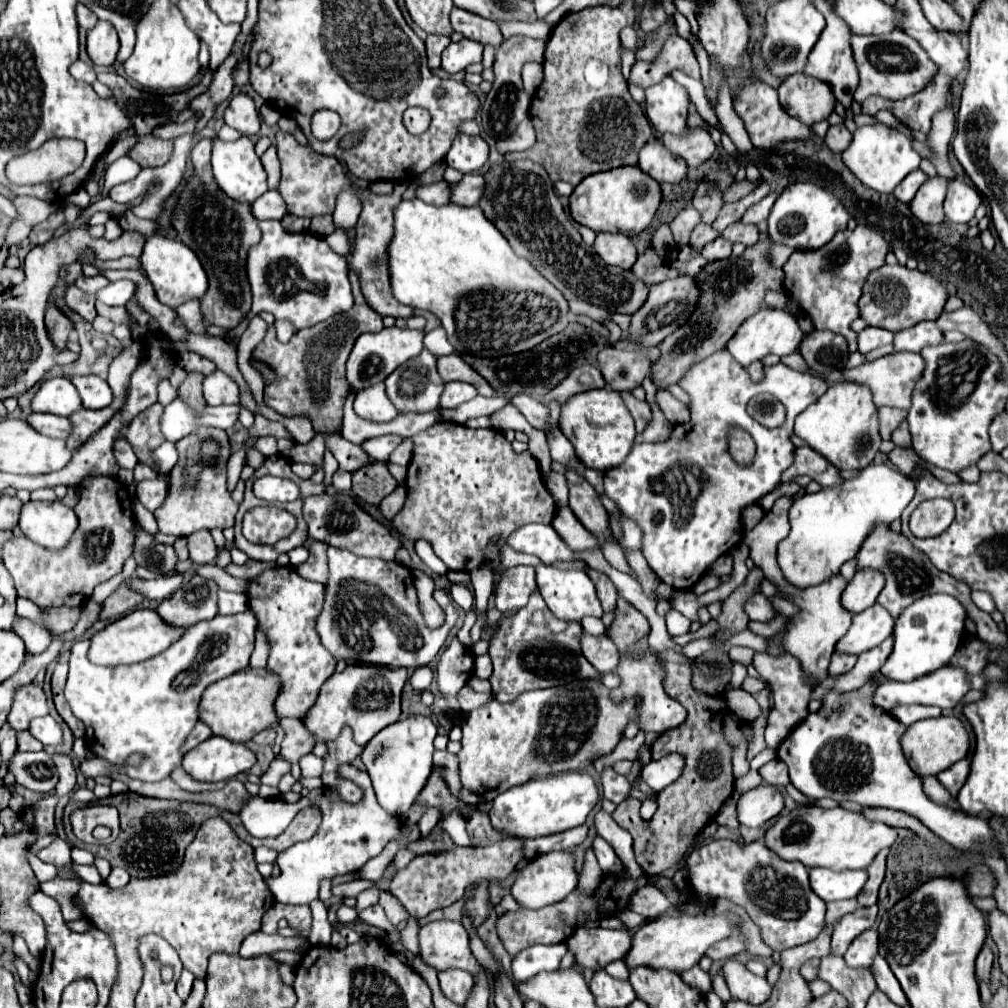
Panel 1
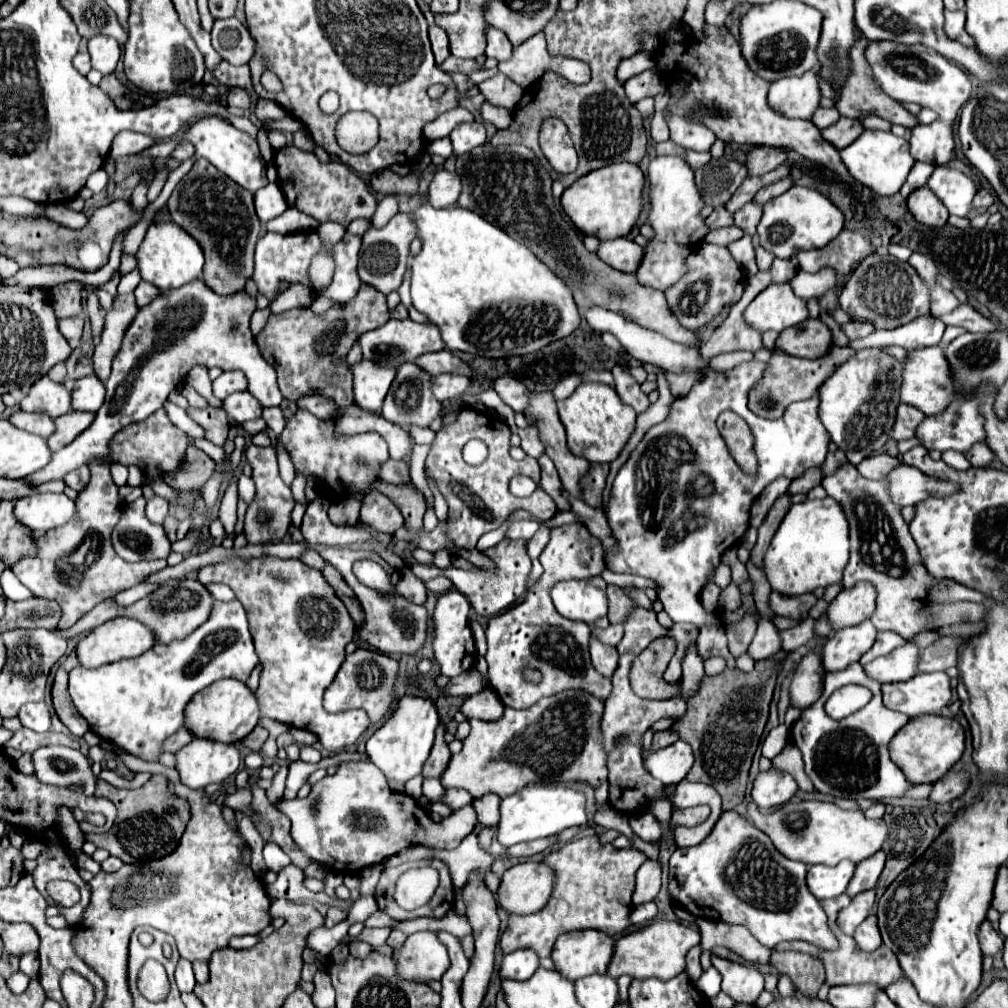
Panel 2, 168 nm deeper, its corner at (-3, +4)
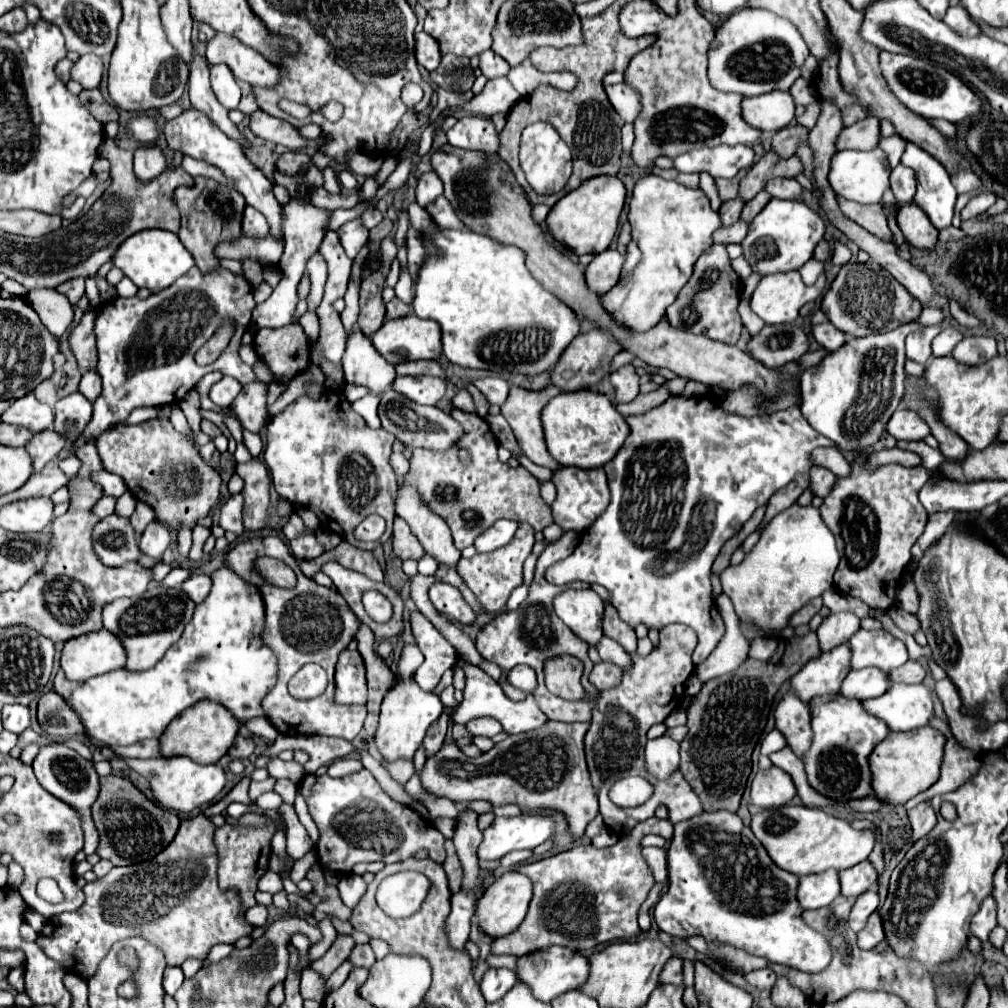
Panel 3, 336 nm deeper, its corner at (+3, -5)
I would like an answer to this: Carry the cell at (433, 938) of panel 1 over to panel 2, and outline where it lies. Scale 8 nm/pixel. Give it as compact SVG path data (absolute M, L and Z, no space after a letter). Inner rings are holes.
M419 931L409 935L403 949L393 957L399 965L399 973L417 983L427 979L441 979L451 965L447 947L433 931Z

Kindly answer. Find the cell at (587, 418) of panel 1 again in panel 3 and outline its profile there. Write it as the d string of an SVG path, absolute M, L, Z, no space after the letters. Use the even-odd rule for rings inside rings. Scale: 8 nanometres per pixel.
M593 390L561 392L541 410L541 424L549 454L561 466L597 468L607 464L629 436L625 418L615 410L613 402Z

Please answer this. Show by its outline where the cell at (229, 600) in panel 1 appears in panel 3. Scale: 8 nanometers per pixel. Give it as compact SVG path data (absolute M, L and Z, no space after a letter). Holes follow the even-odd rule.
M193 574L189 580L183 582L181 590L183 590L195 604L199 604L199 602L203 602L203 600L207 598L207 594L209 594L209 590L211 590L211 578L205 576L205 574Z

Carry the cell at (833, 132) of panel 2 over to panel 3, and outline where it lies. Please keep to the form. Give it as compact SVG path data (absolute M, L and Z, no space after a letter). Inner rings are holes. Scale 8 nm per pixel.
M867 116L861 122L855 122L853 126L843 128L837 140L837 150L847 150L847 148L873 150L873 146L877 146L879 140L881 140L879 118Z

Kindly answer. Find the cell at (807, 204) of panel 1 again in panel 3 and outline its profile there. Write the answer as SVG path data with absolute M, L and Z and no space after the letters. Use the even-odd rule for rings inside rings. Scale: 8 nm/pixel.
M773 198L751 222L749 234L741 242L743 256L759 276L799 270L811 256L825 234L825 222L801 200Z

